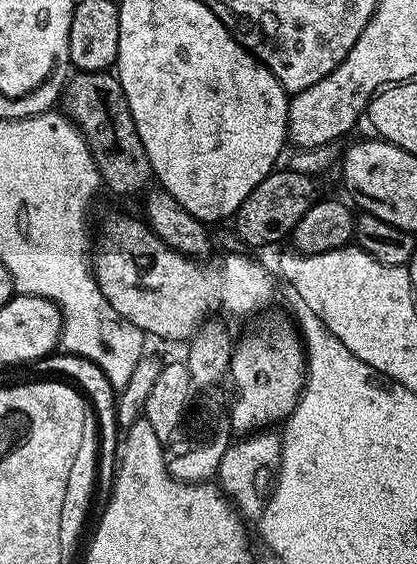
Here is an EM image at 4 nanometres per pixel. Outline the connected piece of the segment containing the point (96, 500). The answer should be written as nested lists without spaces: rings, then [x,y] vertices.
[[[55,352],[52,353],[50,356],[46,358],[40,358],[38,362],[34,363],[33,370],[36,370],[37,373],[36,375],[42,376],[44,379],[47,380],[54,380],[56,382],[65,382],[68,384],[74,384],[82,393],[85,395],[96,419],[97,419],[97,457],[95,459],[95,485],[93,487],[93,493],[89,499],[89,514],[91,517],[92,514],[92,519],[97,520],[100,518],[101,515],[105,512],[105,508],[109,504],[109,500],[111,499],[111,493],[113,492],[113,488],[115,487],[115,468],[117,465],[117,434],[115,438],[115,430],[117,431],[117,423],[115,421],[115,407],[117,405],[117,391],[112,388],[112,386],[109,384],[109,380],[105,376],[105,372],[101,372],[101,368],[97,368],[97,364],[93,364],[89,360],[85,360],[84,358],[79,358],[76,354],[68,354],[66,352]]]

